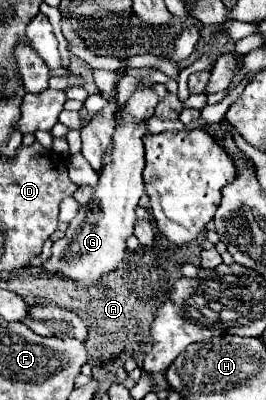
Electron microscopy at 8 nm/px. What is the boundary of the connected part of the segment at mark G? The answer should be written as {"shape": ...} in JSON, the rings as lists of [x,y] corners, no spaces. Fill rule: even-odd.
{"shape":[[[143,77],[137,89],[131,93],[127,103],[121,107],[121,117],[113,133],[113,153],[111,163],[99,173],[99,183],[87,205],[79,207],[79,213],[71,219],[65,237],[53,243],[53,257],[41,267],[51,273],[63,273],[85,285],[95,285],[103,273],[117,269],[117,265],[127,255],[125,239],[133,235],[133,223],[137,219],[135,209],[143,195],[143,167],[145,167],[145,147],[143,137],[147,135],[147,119],[153,117],[159,103],[153,91],[155,81]]]}

